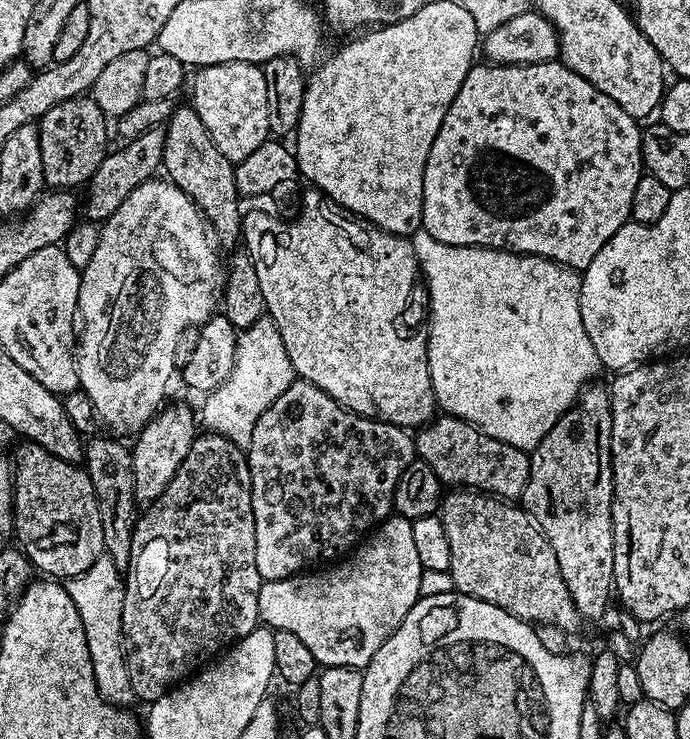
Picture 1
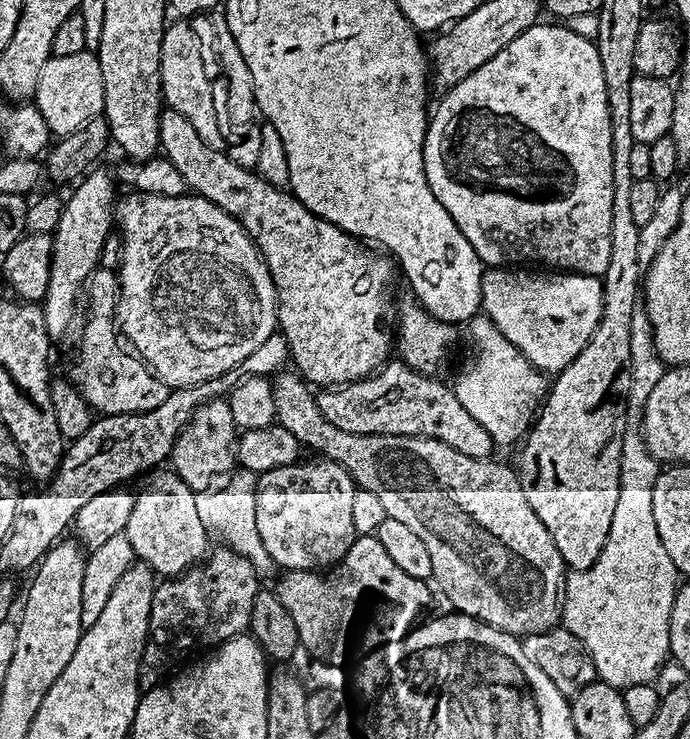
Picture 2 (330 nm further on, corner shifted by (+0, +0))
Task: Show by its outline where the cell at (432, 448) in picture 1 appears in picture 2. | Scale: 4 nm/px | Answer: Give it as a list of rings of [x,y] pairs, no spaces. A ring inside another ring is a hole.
[[[396,358],[364,380],[356,380],[353,384],[325,387],[316,398],[318,410],[322,410],[326,422],[334,422],[338,430],[346,430],[350,434],[425,436],[431,440],[440,440],[446,446],[458,450],[458,454],[466,454],[470,458],[479,460],[489,459],[494,451],[490,434],[486,434],[482,425],[466,411],[466,406],[458,402],[455,387],[448,385],[447,388],[442,381],[436,379],[440,378],[427,372],[414,370],[403,360]]]

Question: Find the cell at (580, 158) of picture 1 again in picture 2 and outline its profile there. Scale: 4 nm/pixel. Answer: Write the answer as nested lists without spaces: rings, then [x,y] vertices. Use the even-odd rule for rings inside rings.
[[[543,22],[533,24],[525,32],[518,34],[518,38],[514,38],[514,42],[510,42],[510,46],[498,50],[498,54],[494,54],[494,58],[490,58],[490,62],[478,66],[478,70],[474,70],[474,74],[462,78],[462,82],[458,82],[441,95],[444,97],[441,98],[440,105],[434,108],[431,113],[428,133],[424,135],[424,169],[426,170],[426,178],[430,182],[430,190],[434,190],[434,198],[438,198],[438,202],[442,202],[442,206],[446,206],[446,214],[450,214],[450,218],[454,218],[454,222],[458,226],[458,230],[462,230],[466,242],[470,242],[470,246],[474,246],[481,264],[485,266],[520,266],[523,265],[520,263],[525,260],[528,263],[525,265],[528,266],[543,266],[548,270],[560,269],[565,272],[581,272],[584,276],[603,277],[606,265],[610,262],[610,214],[614,214],[614,166],[612,165],[610,110],[606,102],[606,81],[602,78],[602,58],[598,58],[598,50],[593,41],[582,38],[582,34],[574,34],[574,31],[566,28],[563,23],[552,23],[556,24],[543,24]]]

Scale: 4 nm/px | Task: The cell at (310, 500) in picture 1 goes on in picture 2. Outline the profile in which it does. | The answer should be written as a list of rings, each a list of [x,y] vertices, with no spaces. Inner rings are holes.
[[[325,458],[301,459],[290,466],[278,466],[269,472],[261,472],[256,477],[256,525],[262,537],[266,554],[274,558],[281,569],[293,572],[324,570],[335,565],[350,550],[356,540],[354,530],[353,503],[356,483],[338,462]]]

